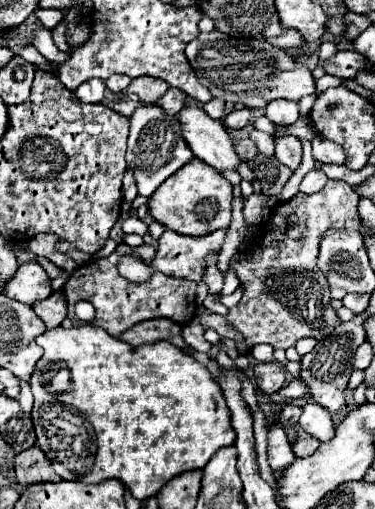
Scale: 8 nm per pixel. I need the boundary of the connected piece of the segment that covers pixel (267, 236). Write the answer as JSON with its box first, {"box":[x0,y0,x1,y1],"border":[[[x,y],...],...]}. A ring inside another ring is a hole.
{"box":[227,181,359,349],"border":[[[329,181],[313,195],[297,193],[291,201],[277,203],[273,207],[273,223],[259,225],[247,249],[241,249],[235,265],[235,273],[245,289],[243,299],[227,315],[227,321],[243,333],[247,349],[257,343],[269,343],[273,349],[289,349],[301,337],[323,339],[341,321],[331,307],[329,285],[317,269],[317,249],[327,229],[359,229],[357,203],[359,195],[349,183]],[[299,237],[305,237],[305,241],[299,243]]]}

